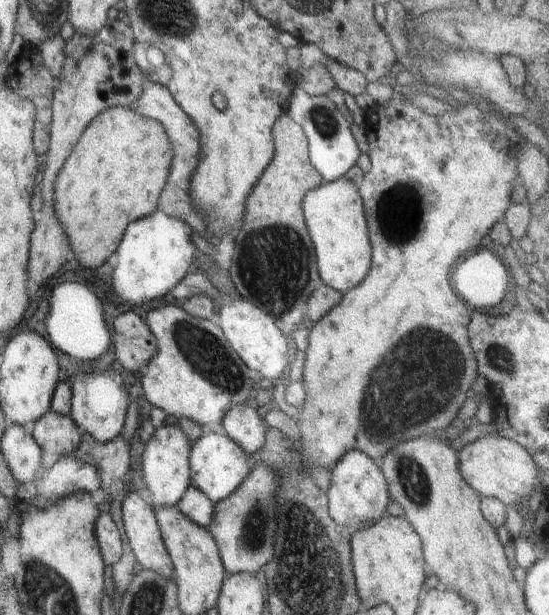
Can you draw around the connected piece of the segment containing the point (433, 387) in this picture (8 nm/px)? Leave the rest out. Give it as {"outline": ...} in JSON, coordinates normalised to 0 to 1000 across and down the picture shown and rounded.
{"outline":[[[718,151],[703,171],[692,166],[665,177],[663,193],[667,226],[670,226],[670,250],[678,272],[661,283],[652,298],[656,320],[663,330],[663,343],[672,372],[676,395],[676,428],[667,450],[656,463],[625,478],[616,496],[610,496],[587,519],[570,527],[561,546],[561,567],[557,567],[557,597],[554,597],[554,629],[557,629],[557,652],[554,662],[543,665],[543,711],[530,714],[532,727],[539,740],[546,743],[557,766],[566,766],[565,756],[587,756],[605,759],[632,733],[659,733],[674,746],[694,751],[707,733],[714,733],[725,720],[765,711],[780,701],[812,698],[820,685],[834,675],[842,659],[858,639],[856,626],[867,616],[867,584],[852,558],[852,502],[849,496],[827,480],[820,467],[820,437],[823,428],[842,415],[845,408],[863,408],[878,385],[896,372],[903,359],[920,351],[931,330],[933,311],[947,294],[944,281],[944,252],[958,239],[956,223],[944,215],[929,197],[929,185],[914,179],[903,167],[889,167],[871,151],[856,151],[856,166],[843,164],[820,187],[783,187],[758,174],[732,151]]]}

